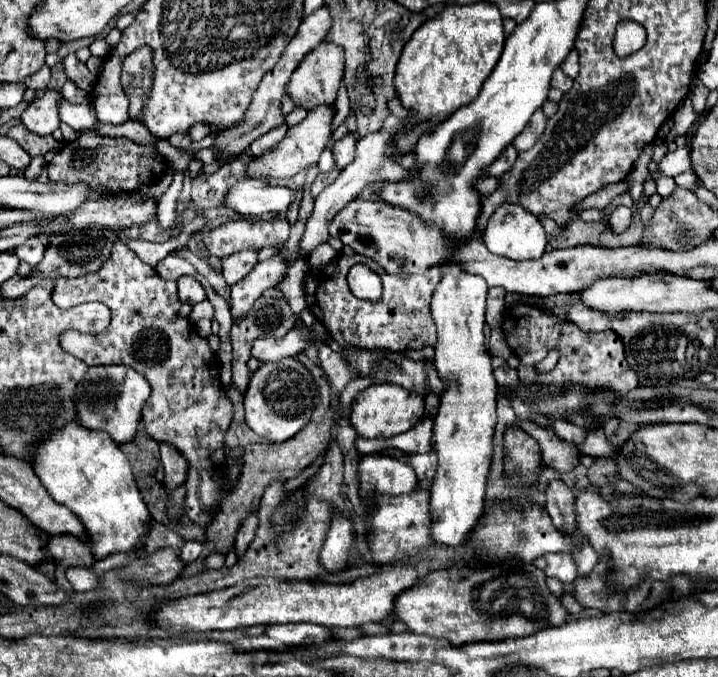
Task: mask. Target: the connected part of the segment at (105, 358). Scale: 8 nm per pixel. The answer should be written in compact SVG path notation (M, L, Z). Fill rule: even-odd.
M115 242L111 258L101 266L99 272L79 276L79 278L59 278L53 282L53 300L59 308L77 306L83 302L103 302L111 310L111 324L101 334L81 334L75 330L63 333L61 348L79 360L83 360L87 366L105 366L105 364L125 364L129 368L135 368L141 372L149 384L151 384L151 396L149 402L143 406L143 424L149 436L157 442L169 442L173 444L191 464L187 474L187 516L199 524L207 526L211 516L215 514L213 508L219 504L221 494L219 486L213 480L213 464L207 462L209 452L223 448L223 438L231 426L233 418L233 404L229 396L223 390L223 384L217 374L217 362L213 356L213 350L209 348L207 340L199 336L193 328L193 324L187 318L179 316L181 300L177 300L177 284L173 280L163 280L157 270L137 258L133 250L127 246Z

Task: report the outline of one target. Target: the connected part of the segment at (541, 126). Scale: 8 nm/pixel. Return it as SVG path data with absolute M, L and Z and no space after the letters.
M537 110L537 112L533 114L533 118L529 120L529 124L525 126L525 130L513 140L515 150L517 150L517 152L525 152L525 150L533 148L533 144L539 140L539 136L541 136L543 130L545 130L545 122L547 122L545 114L543 114L541 110Z

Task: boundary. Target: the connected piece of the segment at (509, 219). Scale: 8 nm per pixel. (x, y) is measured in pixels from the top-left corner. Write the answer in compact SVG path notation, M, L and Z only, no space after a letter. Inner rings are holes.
M501 204L491 214L491 218L485 226L483 242L489 248L489 252L493 252L497 256L505 256L511 260L537 260L545 252L547 236L545 236L545 230L541 226L539 218L531 216L529 210L521 208L519 204Z

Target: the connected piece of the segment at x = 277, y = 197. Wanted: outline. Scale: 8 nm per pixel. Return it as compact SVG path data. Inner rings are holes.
M247 180L229 188L227 204L243 216L259 216L265 212L287 212L295 190L271 186L263 180Z

